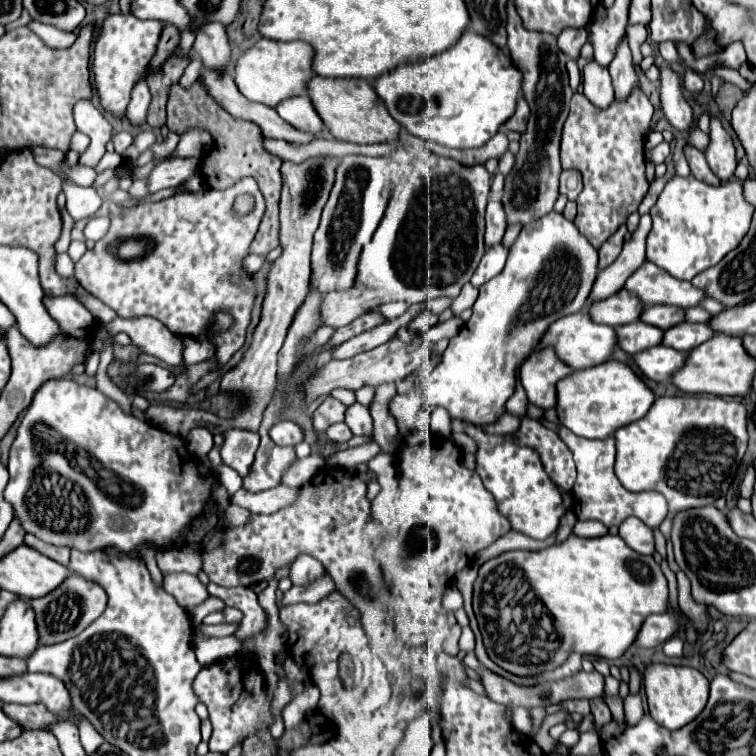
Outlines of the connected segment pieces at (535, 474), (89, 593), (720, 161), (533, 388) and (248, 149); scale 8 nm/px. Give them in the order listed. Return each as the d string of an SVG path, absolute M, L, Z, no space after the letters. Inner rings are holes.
M466 426L466 434L478 444L476 472L496 498L500 512L510 520L512 530L536 540L546 540L552 536L558 528L560 516L566 510L562 508L562 496L558 488L542 468L540 456L530 448L518 446L512 436L486 436L476 426Z
M72 574L54 592L50 592L50 594L38 598L38 600L28 600L28 604L36 612L40 644L50 646L50 644L60 644L60 642L64 642L68 638L74 638L84 628L88 628L92 624L92 620L96 620L104 612L104 608L106 608L106 592L98 584Z
M716 116L710 118L708 136L710 136L710 144L704 152L708 166L722 182L726 182L736 170L736 148L734 148L732 136Z
M552 348L532 354L520 366L520 382L526 390L528 402L542 410L556 406L556 384L570 374L572 368L568 368L568 364L564 364L556 352L552 352Z
M196 82L190 90L184 90L180 84L172 86L170 100L168 100L168 128L182 134L188 128L206 128L214 136L214 148L208 152L204 166L200 170L202 178L210 184L210 188L228 188L234 186L234 182L250 176L258 182L258 188L266 200L266 214L262 218L262 224L258 228L258 234L250 246L252 254L268 254L278 246L278 232L280 232L280 192L282 192L282 178L280 176L280 164L276 156L268 154L262 148L262 132L256 124L232 118L226 110L222 110L202 88L200 82Z

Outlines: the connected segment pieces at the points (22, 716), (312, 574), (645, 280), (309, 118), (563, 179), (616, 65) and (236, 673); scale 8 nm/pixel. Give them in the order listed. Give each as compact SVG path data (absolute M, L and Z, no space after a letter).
M4 704L2 708L4 708L4 712L8 712L10 718L20 722L28 730L38 730L38 728L46 730L48 724L52 724L56 720L62 720L62 718L54 716L50 710L46 710L44 704L28 704L28 706Z
M300 554L290 570L290 578L292 578L294 586L312 582L312 580L320 578L322 574L324 574L324 566L314 556L308 556L308 554Z
M644 262L624 286L628 292L638 296L644 306L654 304L670 304L678 308L694 308L700 306L706 296L702 288L692 286L688 280L678 280L670 276L666 270L658 268L652 262Z
M296 96L288 98L282 104L276 106L276 112L294 128L310 134L320 134L324 130L324 122L318 118L318 112L314 110L308 96Z
M570 172L560 174L560 194L568 200L576 200L582 188L582 176L570 176Z
M624 38L618 48L616 48L616 56L612 60L612 64L608 66L612 82L614 82L614 90L616 90L616 98L626 98L632 88L638 84L638 76L636 70L632 66L632 54L628 48L628 40Z
M230 656L206 664L194 678L192 684L194 694L202 704L206 704L212 722L212 738L210 738L212 752L228 754L236 744L244 742L248 736L260 730L270 730L270 726L274 724L272 692L266 686L266 678L252 670L256 668L250 660Z

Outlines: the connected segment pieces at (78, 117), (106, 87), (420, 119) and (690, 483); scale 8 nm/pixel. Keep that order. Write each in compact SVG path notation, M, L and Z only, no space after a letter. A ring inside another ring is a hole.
M82 100L74 108L74 122L82 134L90 138L90 146L80 156L80 164L96 166L106 152L106 142L112 138L112 126L102 108L96 108L90 100Z
M122 13L110 15L99 25L99 33L94 42L92 70L100 104L110 114L120 116L126 112L126 106L130 102L130 90L148 68L148 62L154 56L160 38L160 30L162 30L160 20L141 20Z
M464 32L458 42L460 44L440 56L430 56L428 60L396 68L396 72L390 72L388 76L380 76L374 82L374 88L388 108L390 116L394 120L400 120L404 130L408 130L410 134L448 148L480 148L500 130L500 126L508 118L512 118L516 102L522 96L524 78L520 74L520 68L512 64L510 54L502 48L496 48L490 40L484 40L484 36L480 36L478 32Z
M664 396L642 420L620 428L614 438L616 476L622 486L632 492L656 490L664 494L674 514L682 508L714 504L728 492L748 446L746 408L716 396Z

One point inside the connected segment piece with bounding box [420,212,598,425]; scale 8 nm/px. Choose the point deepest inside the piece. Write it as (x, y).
(551, 267)

